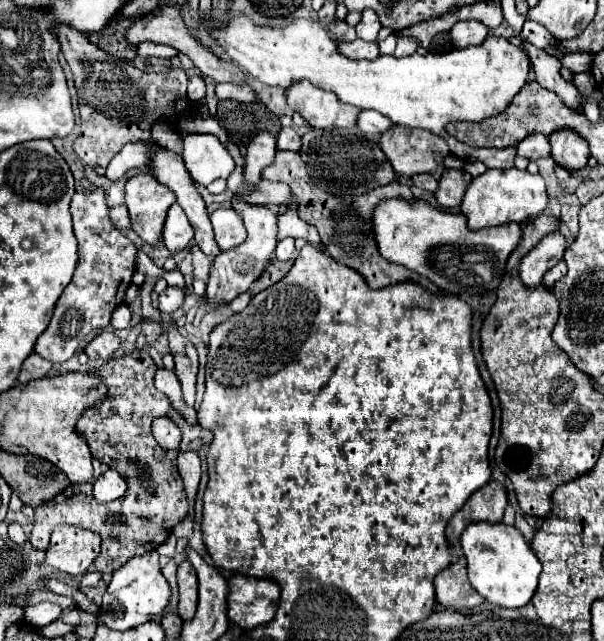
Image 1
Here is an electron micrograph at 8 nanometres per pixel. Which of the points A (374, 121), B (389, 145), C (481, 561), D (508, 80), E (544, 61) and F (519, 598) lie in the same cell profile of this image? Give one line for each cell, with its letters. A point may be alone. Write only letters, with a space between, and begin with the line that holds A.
A
B
C F
D
E

